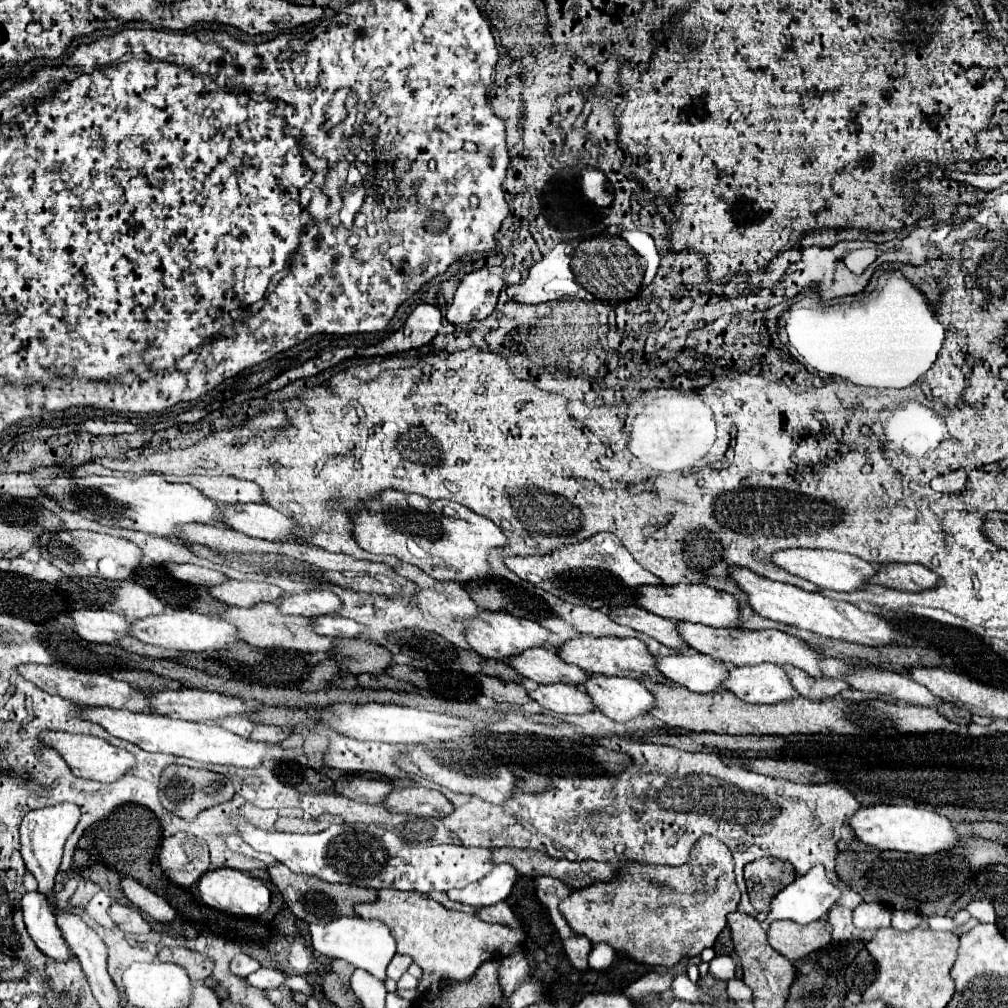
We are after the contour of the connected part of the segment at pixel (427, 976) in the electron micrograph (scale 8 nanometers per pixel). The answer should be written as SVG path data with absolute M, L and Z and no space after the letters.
M380 889L378 899L372 905L356 905L356 913L362 919L382 921L396 939L398 953L410 955L412 961L420 965L420 993L436 993L444 983L450 981L468 981L486 959L502 959L524 939L524 933L520 931L486 923L476 915L444 909L440 903L426 899L420 893L406 893L398 889Z

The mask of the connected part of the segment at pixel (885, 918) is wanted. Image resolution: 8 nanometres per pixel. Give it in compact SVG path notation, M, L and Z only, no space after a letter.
M860 903L854 909L854 925L858 929L880 929L890 925L890 907L882 903Z

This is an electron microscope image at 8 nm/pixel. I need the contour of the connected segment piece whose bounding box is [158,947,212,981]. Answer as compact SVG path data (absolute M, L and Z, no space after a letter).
M184 947L162 949L158 953L158 959L184 967L186 973L188 973L188 977L190 977L190 981L204 981L212 973L212 959L208 959L206 955L188 951Z

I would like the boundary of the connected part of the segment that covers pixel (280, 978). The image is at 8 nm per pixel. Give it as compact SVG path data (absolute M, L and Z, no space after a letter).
M258 969L258 971L254 971L252 975L248 975L246 977L248 979L248 983L252 985L252 987L258 987L258 989L264 989L264 991L268 991L268 989L276 989L276 987L280 987L280 985L284 985L284 981L286 981L286 975L282 973L282 971L278 971L278 969Z

